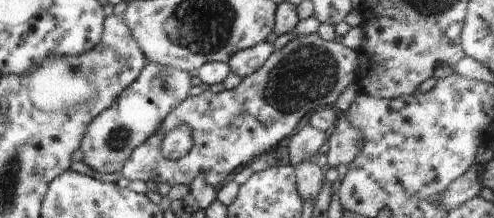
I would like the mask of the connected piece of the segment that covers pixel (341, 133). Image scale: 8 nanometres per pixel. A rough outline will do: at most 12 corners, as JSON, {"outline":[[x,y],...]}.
{"outline":[[340,113],[322,159],[326,168],[349,164],[363,146],[363,134]]}

